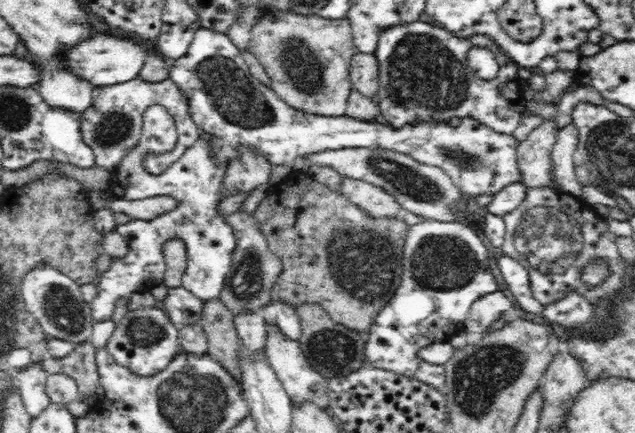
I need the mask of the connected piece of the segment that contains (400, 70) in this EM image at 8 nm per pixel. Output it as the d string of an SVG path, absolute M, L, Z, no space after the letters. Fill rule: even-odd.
M419 19L414 22L394 22L390 26L376 28L376 48L373 53L378 59L378 90L375 100L380 111L379 121L391 128L448 124L452 116L458 116L475 118L498 134L512 135L525 113L525 99L520 90L522 80L518 77L520 66L487 36L459 39L438 24L429 24ZM474 47L485 48L492 52L499 66L496 78L483 81L474 76L467 61L468 51Z

